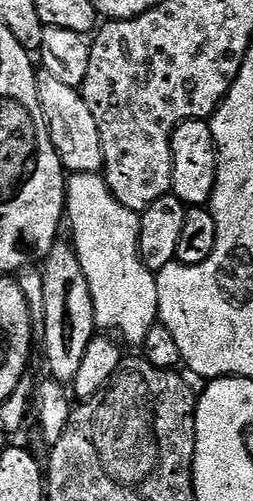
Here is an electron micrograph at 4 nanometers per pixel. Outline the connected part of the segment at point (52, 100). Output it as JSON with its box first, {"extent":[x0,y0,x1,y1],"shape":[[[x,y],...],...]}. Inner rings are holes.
{"extent":[37,68,105,174],"shape":[[[41,68],[37,70],[37,95],[45,113],[45,121],[49,123],[49,135],[61,165],[69,174],[98,173],[105,164],[99,124],[95,124],[95,116],[91,116],[91,108],[87,108],[80,89],[62,84],[56,76],[51,76],[51,72]]]}

